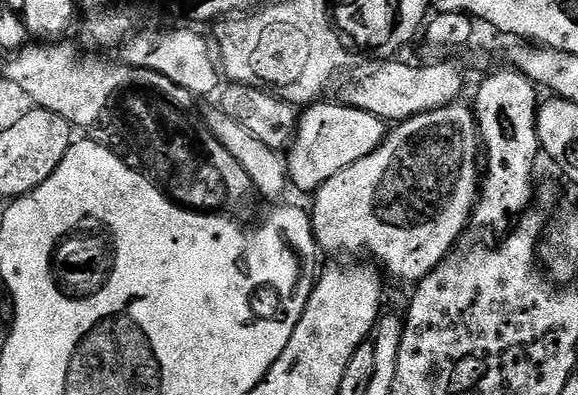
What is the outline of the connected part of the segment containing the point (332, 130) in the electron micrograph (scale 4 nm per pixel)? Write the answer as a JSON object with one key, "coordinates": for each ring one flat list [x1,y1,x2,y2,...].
{"coordinates":[[322,100,304,107,297,119,297,135,287,151,287,178,301,190,316,192,335,172,351,168,363,156,371,156,380,148,387,133,386,119,363,112,354,106]]}

